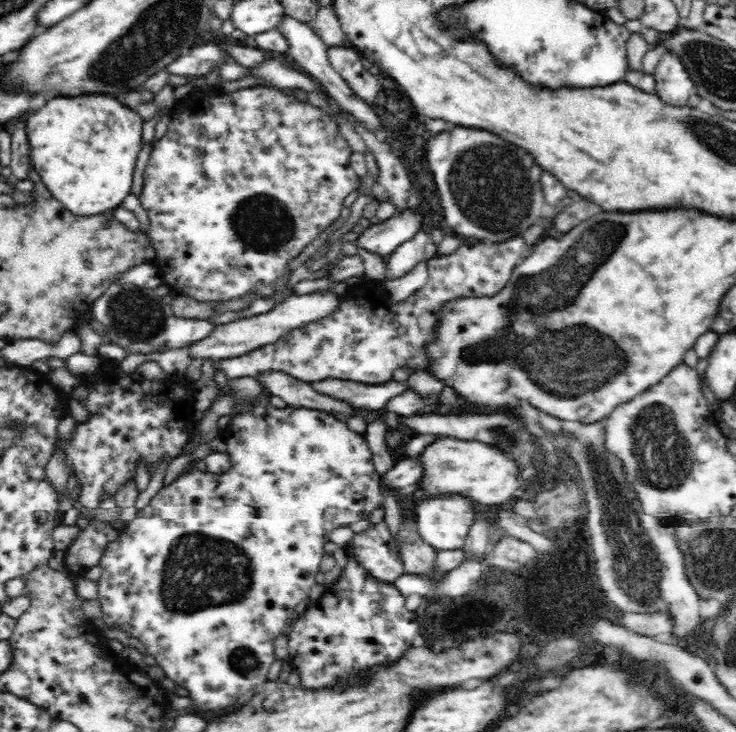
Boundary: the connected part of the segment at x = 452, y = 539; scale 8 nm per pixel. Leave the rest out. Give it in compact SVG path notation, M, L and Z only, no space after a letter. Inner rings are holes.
M440 494L434 498L424 498L417 503L414 521L421 538L429 546L433 546L436 550L456 550L463 547L470 526L476 522L479 511L481 508L468 497Z

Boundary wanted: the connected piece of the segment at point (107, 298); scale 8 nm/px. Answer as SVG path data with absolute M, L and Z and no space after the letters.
M130 283L108 285L104 294L91 304L89 312L88 317L104 327L104 342L118 346L130 355L148 356L185 348L204 340L214 330L208 320L176 317L172 305L154 294L154 289Z

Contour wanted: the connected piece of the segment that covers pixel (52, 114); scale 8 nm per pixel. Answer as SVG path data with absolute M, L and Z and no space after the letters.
M80 96L80 98L54 98L50 100L42 110L30 114L28 118L28 138L30 138L30 152L29 158L31 160L31 166L36 174L40 176L42 184L51 192L54 200L58 200L64 204L65 208L76 216L93 216L96 213L110 213L116 210L116 208L122 206L126 196L130 194L130 188L132 188L132 174L134 174L134 167L136 166L136 160L138 160L138 153L142 148L142 132L143 132L143 118L136 114L134 110L130 110L130 107L126 107L121 102L120 98L110 96Z

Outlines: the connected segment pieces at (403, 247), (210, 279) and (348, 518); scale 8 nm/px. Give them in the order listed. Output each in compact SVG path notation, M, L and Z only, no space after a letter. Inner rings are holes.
M420 230L412 240L400 244L394 252L391 252L391 259L386 266L385 279L383 282L390 282L400 278L414 268L426 256L426 246L431 242L431 235Z
M254 86L246 90L232 89L228 96L216 96L206 91L196 91L198 95L198 116L182 112L182 122L167 124L166 134L154 142L153 151L143 174L143 191L139 200L148 213L151 222L151 242L157 250L154 266L169 288L183 292L184 296L198 302L216 302L222 300L240 300L246 294L256 291L257 299L271 298L275 305L296 295L290 287L292 272L288 269L290 260L298 258L308 244L312 244L322 232L326 232L342 214L342 202L346 196L357 188L358 178L350 164L350 156L354 154L352 146L340 133L340 126L332 114L324 112L306 100L295 95L286 95L285 90L274 87Z
M262 398L262 402L258 402L258 406L256 406L252 412L248 412L248 414L244 414L244 416L238 416L238 418L234 418L234 422L230 421L230 423L234 424L234 428L236 428L236 432L238 432L238 436L240 436L240 438L228 438L228 440L226 440L226 446L228 446L227 454L229 455L231 462L230 468L224 473L212 474L200 474L198 469L194 469L191 473L182 475L182 478L178 476L170 486L164 486L164 488L150 500L147 506L137 510L136 517L127 522L127 526L116 537L116 540L107 544L107 547L103 550L104 554L99 562L101 576L97 582L97 601L100 603L102 611L101 617L103 620L103 628L118 628L120 632L126 632L128 636L138 638L142 643L142 646L146 648L147 653L152 654L152 656L155 657L156 664L164 670L162 675L168 680L171 680L175 686L182 686L182 688L185 689L185 696L190 698L191 705L195 706L199 710L209 711L226 709L227 707L236 707L238 702L240 702L240 698L242 698L244 694L252 692L258 684L262 684L268 679L268 672L272 663L275 661L274 639L277 636L282 635L282 632L284 632L284 629L287 626L288 620L293 618L295 606L298 606L298 604L309 597L308 594L310 594L310 588L317 583L316 574L321 574L321 558L326 554L324 552L324 544L330 541L330 537L328 537L330 536L330 532L332 532L334 528L338 528L338 526L346 526L351 522L353 523L357 520L362 520L362 518L367 518L368 514L370 514L372 510L380 508L383 503L383 496L379 489L378 473L376 472L375 464L373 463L373 455L367 440L363 435L354 432L351 428L348 428L346 423L332 416L330 413L320 409L306 407L304 407L304 410L292 410L292 407L290 407L290 410L276 410L275 405L270 406L268 398Z

